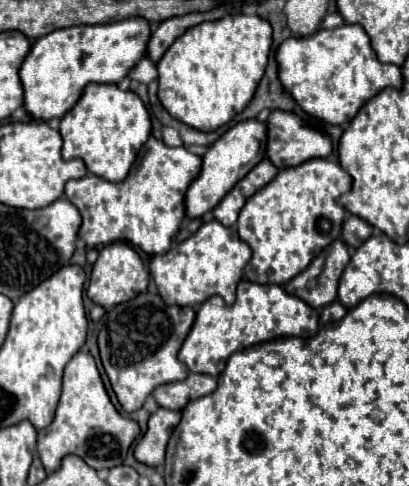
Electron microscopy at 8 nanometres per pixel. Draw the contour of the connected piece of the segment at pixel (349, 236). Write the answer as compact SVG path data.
M350 215L346 221L344 221L344 227L342 227L342 239L352 247L352 249L358 249L358 245L362 245L362 241L366 241L366 237L372 235L372 227L362 221L360 217L356 215Z

